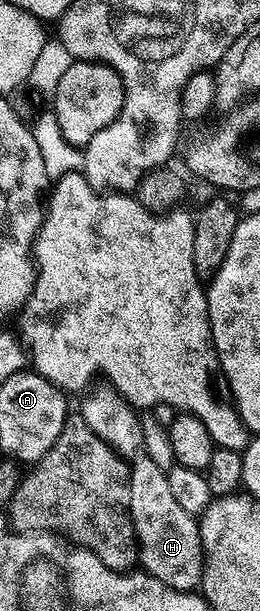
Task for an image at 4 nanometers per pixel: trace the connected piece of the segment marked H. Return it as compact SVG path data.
M111 384L93 386L85 397L80 414L90 429L114 448L117 455L128 465L131 477L131 517L140 545L141 568L167 587L179 591L195 590L204 571L200 526L197 518L175 500L167 474L160 469L146 445L144 427L137 408Z

